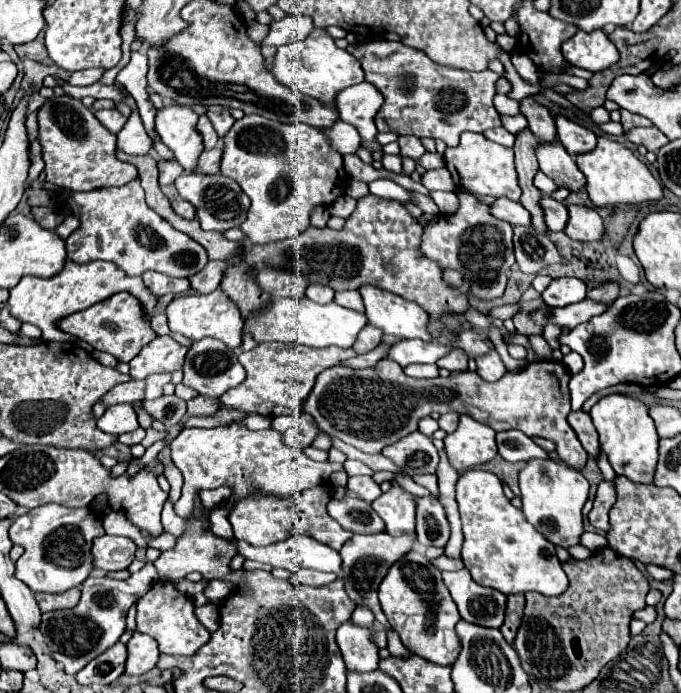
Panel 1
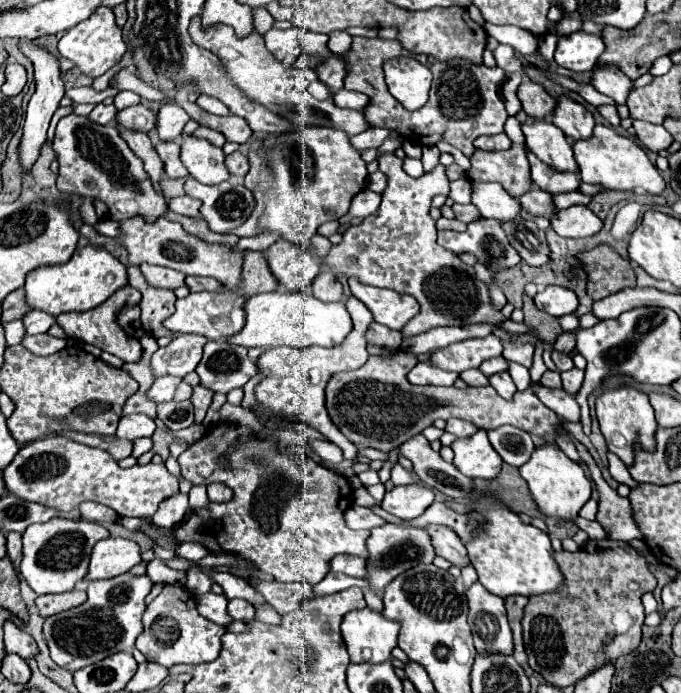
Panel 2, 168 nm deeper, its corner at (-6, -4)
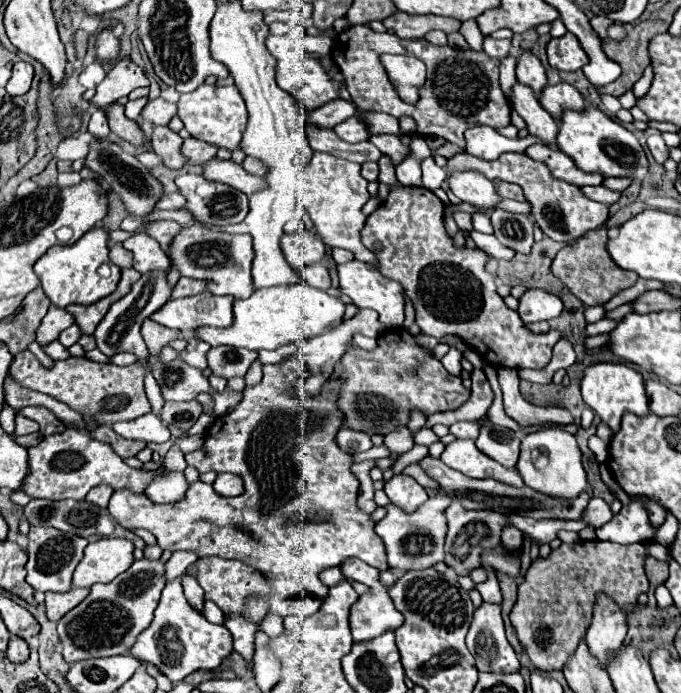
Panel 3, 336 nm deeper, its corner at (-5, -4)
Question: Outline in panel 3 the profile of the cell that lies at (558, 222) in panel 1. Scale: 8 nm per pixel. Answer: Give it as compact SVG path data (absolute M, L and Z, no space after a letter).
M499 183L499 185L497 185L497 191L499 191L499 195L501 195L501 197L505 197L505 199L525 201L523 189L519 189L515 183Z

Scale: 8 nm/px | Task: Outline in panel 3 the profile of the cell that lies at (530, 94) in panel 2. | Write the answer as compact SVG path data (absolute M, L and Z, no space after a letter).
M523 53L517 61L517 83L523 83L533 89L535 95L547 87L547 75L541 61L533 53Z

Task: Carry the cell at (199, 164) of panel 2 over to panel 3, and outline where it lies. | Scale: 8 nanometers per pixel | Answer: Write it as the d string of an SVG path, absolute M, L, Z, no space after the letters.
M211 159L203 165L203 177L209 179L209 181L217 181L217 183L225 183L225 185L231 185L247 195L263 189L263 179L261 177L255 177L255 175L249 175L241 165L237 165L235 161L231 159Z

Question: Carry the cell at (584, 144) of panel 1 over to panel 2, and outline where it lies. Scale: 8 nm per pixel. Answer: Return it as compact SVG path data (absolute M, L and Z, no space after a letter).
M562 95L556 101L556 107L552 111L552 123L560 127L570 141L588 139L588 135L592 133L592 127L596 125L592 113L582 103L566 95Z

